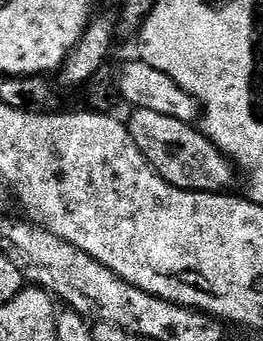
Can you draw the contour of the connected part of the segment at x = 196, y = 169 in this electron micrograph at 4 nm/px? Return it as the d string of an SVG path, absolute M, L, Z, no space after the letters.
M136 109L126 119L130 137L134 137L134 145L142 149L146 161L170 185L183 191L214 191L224 193L232 183L233 160L222 154L210 142L203 130L191 123L174 121L174 117L162 117L162 113L154 113L154 109Z

